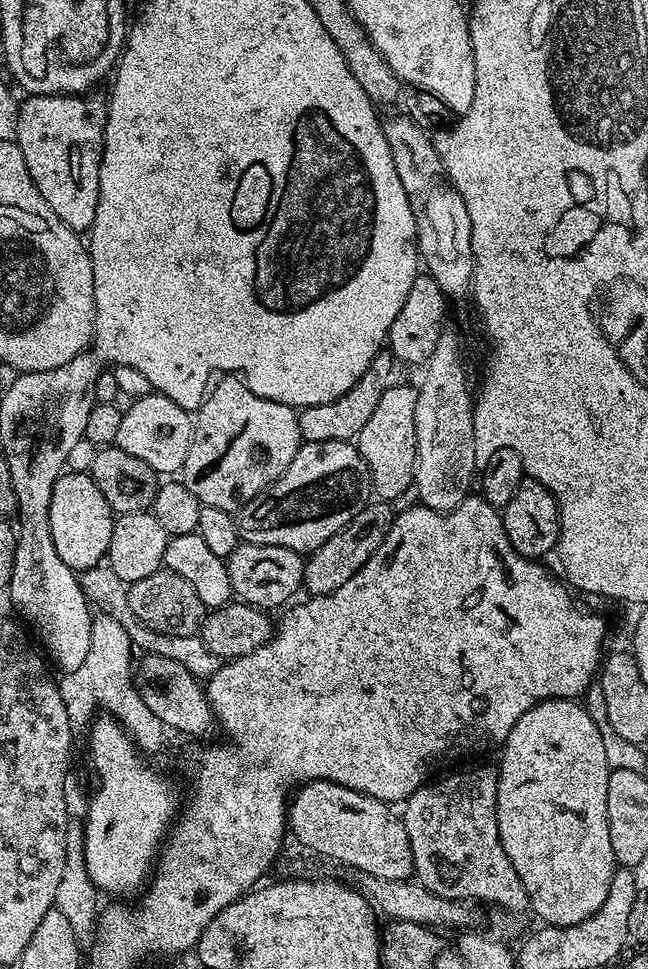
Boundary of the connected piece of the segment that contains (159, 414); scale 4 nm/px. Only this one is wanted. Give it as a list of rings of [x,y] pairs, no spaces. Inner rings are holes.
[[[155,390],[148,396],[132,400],[129,405],[123,409],[124,417],[122,426],[118,426],[115,447],[126,450],[126,454],[134,454],[134,458],[142,458],[142,462],[157,474],[179,473],[186,462],[186,450],[190,450],[193,417],[185,408],[178,406],[178,402],[170,402],[170,398]]]

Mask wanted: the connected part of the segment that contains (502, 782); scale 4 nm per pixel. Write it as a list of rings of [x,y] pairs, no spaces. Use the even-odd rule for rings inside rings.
[[[543,700],[541,704],[536,704],[530,710],[526,710],[526,714],[522,714],[522,718],[518,718],[518,722],[514,722],[514,726],[510,730],[510,734],[503,742],[500,756],[500,764],[498,763],[498,790],[496,791],[496,817],[498,818],[498,838],[502,838],[502,850],[506,850],[506,858],[510,858],[510,866],[514,866],[514,870],[518,870],[518,878],[522,878],[522,886],[526,886],[526,894],[531,911],[537,912],[541,916],[544,924],[553,924],[554,926],[574,926],[578,922],[582,922],[586,918],[590,918],[590,914],[594,914],[598,910],[598,906],[602,906],[602,902],[606,902],[606,894],[610,894],[610,878],[614,878],[618,867],[614,858],[614,850],[610,846],[610,826],[606,818],[606,786],[608,785],[608,773],[610,771],[606,762],[606,746],[604,745],[604,732],[595,726],[589,709],[576,700]]]

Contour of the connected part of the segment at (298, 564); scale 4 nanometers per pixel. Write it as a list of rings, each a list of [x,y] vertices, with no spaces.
[[[241,542],[226,558],[232,595],[237,601],[265,610],[273,610],[279,604],[287,605],[293,599],[291,596],[296,591],[301,591],[304,583],[304,562],[305,557],[301,553],[286,546]]]

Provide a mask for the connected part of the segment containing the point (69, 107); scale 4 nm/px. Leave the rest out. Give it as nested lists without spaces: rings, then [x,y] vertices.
[[[97,94],[78,96],[33,96],[19,105],[16,115],[16,147],[22,150],[26,170],[38,186],[38,194],[46,198],[46,206],[66,222],[74,231],[84,234],[91,229],[94,214],[98,210],[98,190],[100,189],[100,163],[104,153],[104,127],[108,117],[105,97]]]

